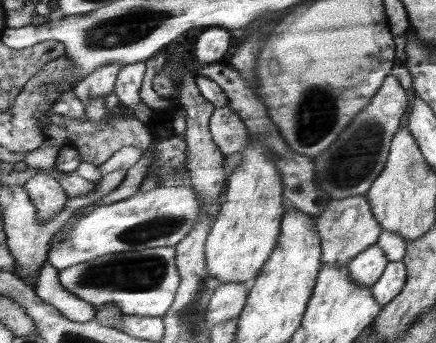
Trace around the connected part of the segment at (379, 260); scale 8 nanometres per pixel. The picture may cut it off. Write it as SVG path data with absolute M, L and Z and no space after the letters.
M379 244L369 246L349 262L351 277L360 286L373 286L383 276L388 266L388 255Z

